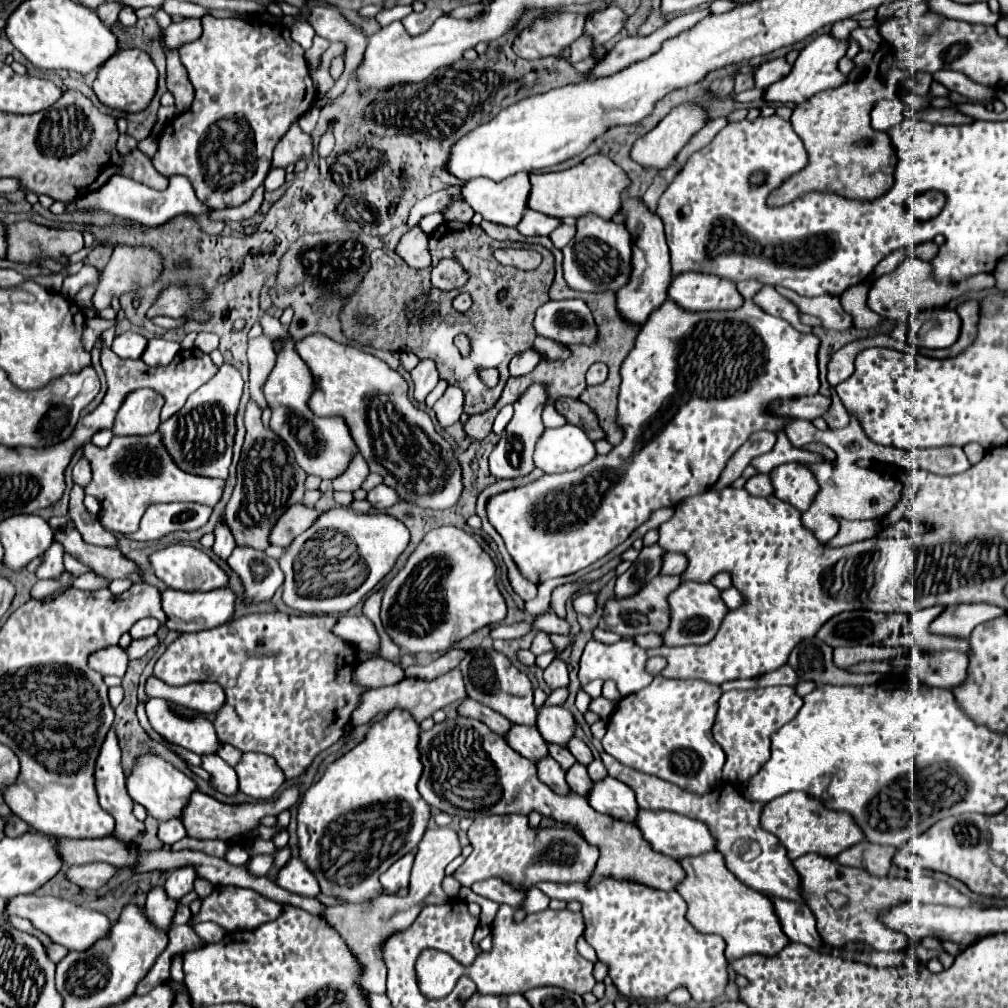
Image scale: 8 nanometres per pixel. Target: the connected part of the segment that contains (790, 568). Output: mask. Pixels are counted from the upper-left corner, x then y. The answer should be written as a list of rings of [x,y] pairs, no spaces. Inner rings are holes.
[[[790,462],[776,466],[770,472],[770,480],[774,486],[774,496],[770,498],[756,498],[744,488],[736,490],[732,486],[720,492],[708,490],[680,502],[676,514],[658,528],[658,544],[668,552],[680,552],[688,558],[682,580],[708,582],[718,572],[734,574],[740,570],[732,578],[732,584],[744,594],[740,612],[730,612],[718,634],[702,646],[644,650],[634,640],[620,640],[616,644],[590,640],[580,658],[578,678],[582,686],[596,678],[602,682],[614,680],[622,698],[634,694],[652,682],[652,676],[644,670],[650,656],[664,656],[668,660],[668,666],[662,670],[664,678],[698,678],[710,684],[756,678],[784,666],[790,650],[802,638],[814,636],[832,616],[864,608],[864,586],[870,582],[868,566],[850,560],[850,552],[846,552],[850,548],[824,546],[800,524],[800,512],[810,508],[820,490],[814,472],[806,464]],[[828,552],[834,552],[840,560]]]

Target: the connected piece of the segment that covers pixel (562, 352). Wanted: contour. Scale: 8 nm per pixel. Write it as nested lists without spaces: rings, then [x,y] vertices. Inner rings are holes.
[[[538,336],[538,338],[534,340],[534,350],[536,350],[540,356],[550,358],[550,360],[564,360],[564,358],[570,356],[570,354],[568,354],[570,350],[568,350],[564,344],[558,344],[558,342],[548,340],[548,338],[542,338],[542,336]]]

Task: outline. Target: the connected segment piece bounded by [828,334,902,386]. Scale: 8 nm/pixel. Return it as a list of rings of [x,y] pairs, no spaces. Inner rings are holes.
[[[882,334],[870,336],[870,338],[862,338],[862,340],[856,340],[856,342],[850,342],[850,344],[846,344],[844,348],[840,348],[832,356],[832,360],[828,364],[828,382],[832,386],[838,386],[846,378],[850,378],[852,372],[854,372],[854,360],[856,360],[858,352],[862,352],[866,348],[872,348],[872,346],[886,346],[886,348],[902,350],[902,344],[900,342],[896,342],[890,336],[882,336]]]

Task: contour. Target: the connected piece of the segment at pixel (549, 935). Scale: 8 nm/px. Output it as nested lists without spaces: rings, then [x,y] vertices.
[[[500,906],[492,922],[492,950],[478,952],[476,960],[462,968],[462,974],[478,986],[480,994],[524,994],[538,986],[560,986],[568,992],[586,994],[594,988],[596,980],[592,976],[592,962],[584,960],[576,952],[577,940],[585,929],[580,912],[574,914],[567,908],[548,908],[536,914],[528,914],[522,922],[514,922],[512,914],[512,906]]]

